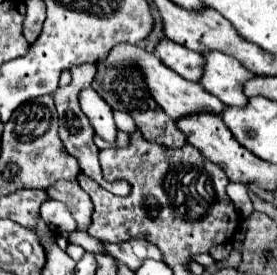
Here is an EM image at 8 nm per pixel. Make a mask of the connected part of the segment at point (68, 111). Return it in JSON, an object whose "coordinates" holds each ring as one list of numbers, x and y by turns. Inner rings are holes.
{"coordinates":[[85,63,71,68,71,82,66,87,58,87,54,93,52,93,52,99,56,103,56,111,58,111,58,117,60,117,60,141,62,145,66,147,68,155,76,157,78,163,80,163,80,169,90,177,94,179,100,187,104,187,106,191,110,191,112,195,118,195,118,197,126,197,130,193,130,183,128,181,106,181,102,177,102,171,100,171,100,163,98,163,98,147,94,145,92,141,92,135,94,135,94,129,88,121,88,117,82,113,80,109,80,103,78,103,78,93,82,89,91,86,92,81,96,75,96,64],[82,83,82,85,80,85]]}

